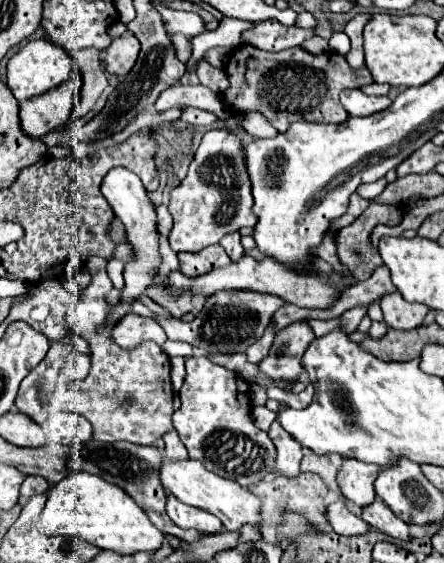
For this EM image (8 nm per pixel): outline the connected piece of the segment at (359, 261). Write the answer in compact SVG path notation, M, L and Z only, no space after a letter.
M371 203L367 207L367 211L351 225L351 227L345 227L341 231L337 231L337 237L335 237L335 245L337 245L337 257L339 261L355 275L357 281L365 281L371 277L371 273L383 265L383 259L377 251L377 247L371 245L371 231L381 223L381 225L399 225L403 219L403 207L401 205L383 205L383 203Z

